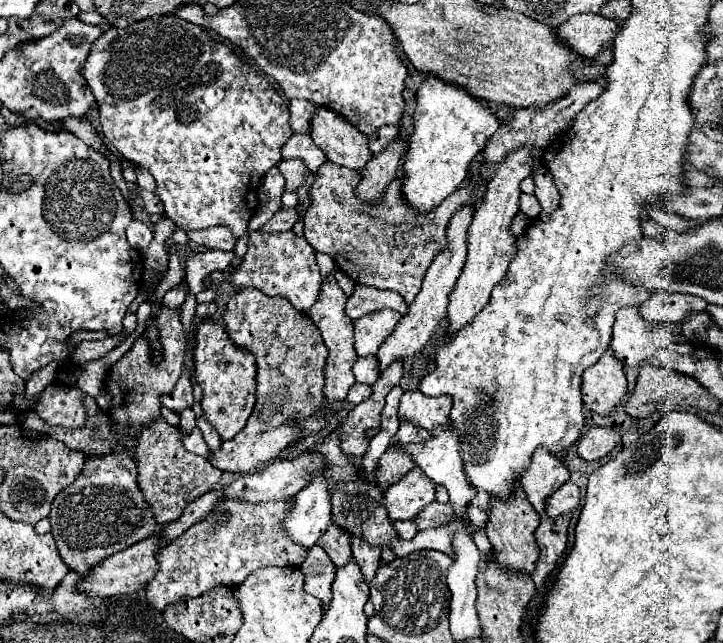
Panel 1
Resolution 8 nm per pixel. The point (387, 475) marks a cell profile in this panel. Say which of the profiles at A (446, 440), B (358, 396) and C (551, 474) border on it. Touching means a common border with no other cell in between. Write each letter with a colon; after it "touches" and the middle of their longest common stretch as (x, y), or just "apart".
A: touches (409, 454)
B: apart
C: apart

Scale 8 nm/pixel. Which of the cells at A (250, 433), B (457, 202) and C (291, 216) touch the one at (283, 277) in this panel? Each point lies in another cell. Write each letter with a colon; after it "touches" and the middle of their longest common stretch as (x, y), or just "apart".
A: touches (275, 295)
B: touches (309, 243)
C: touches (273, 233)

